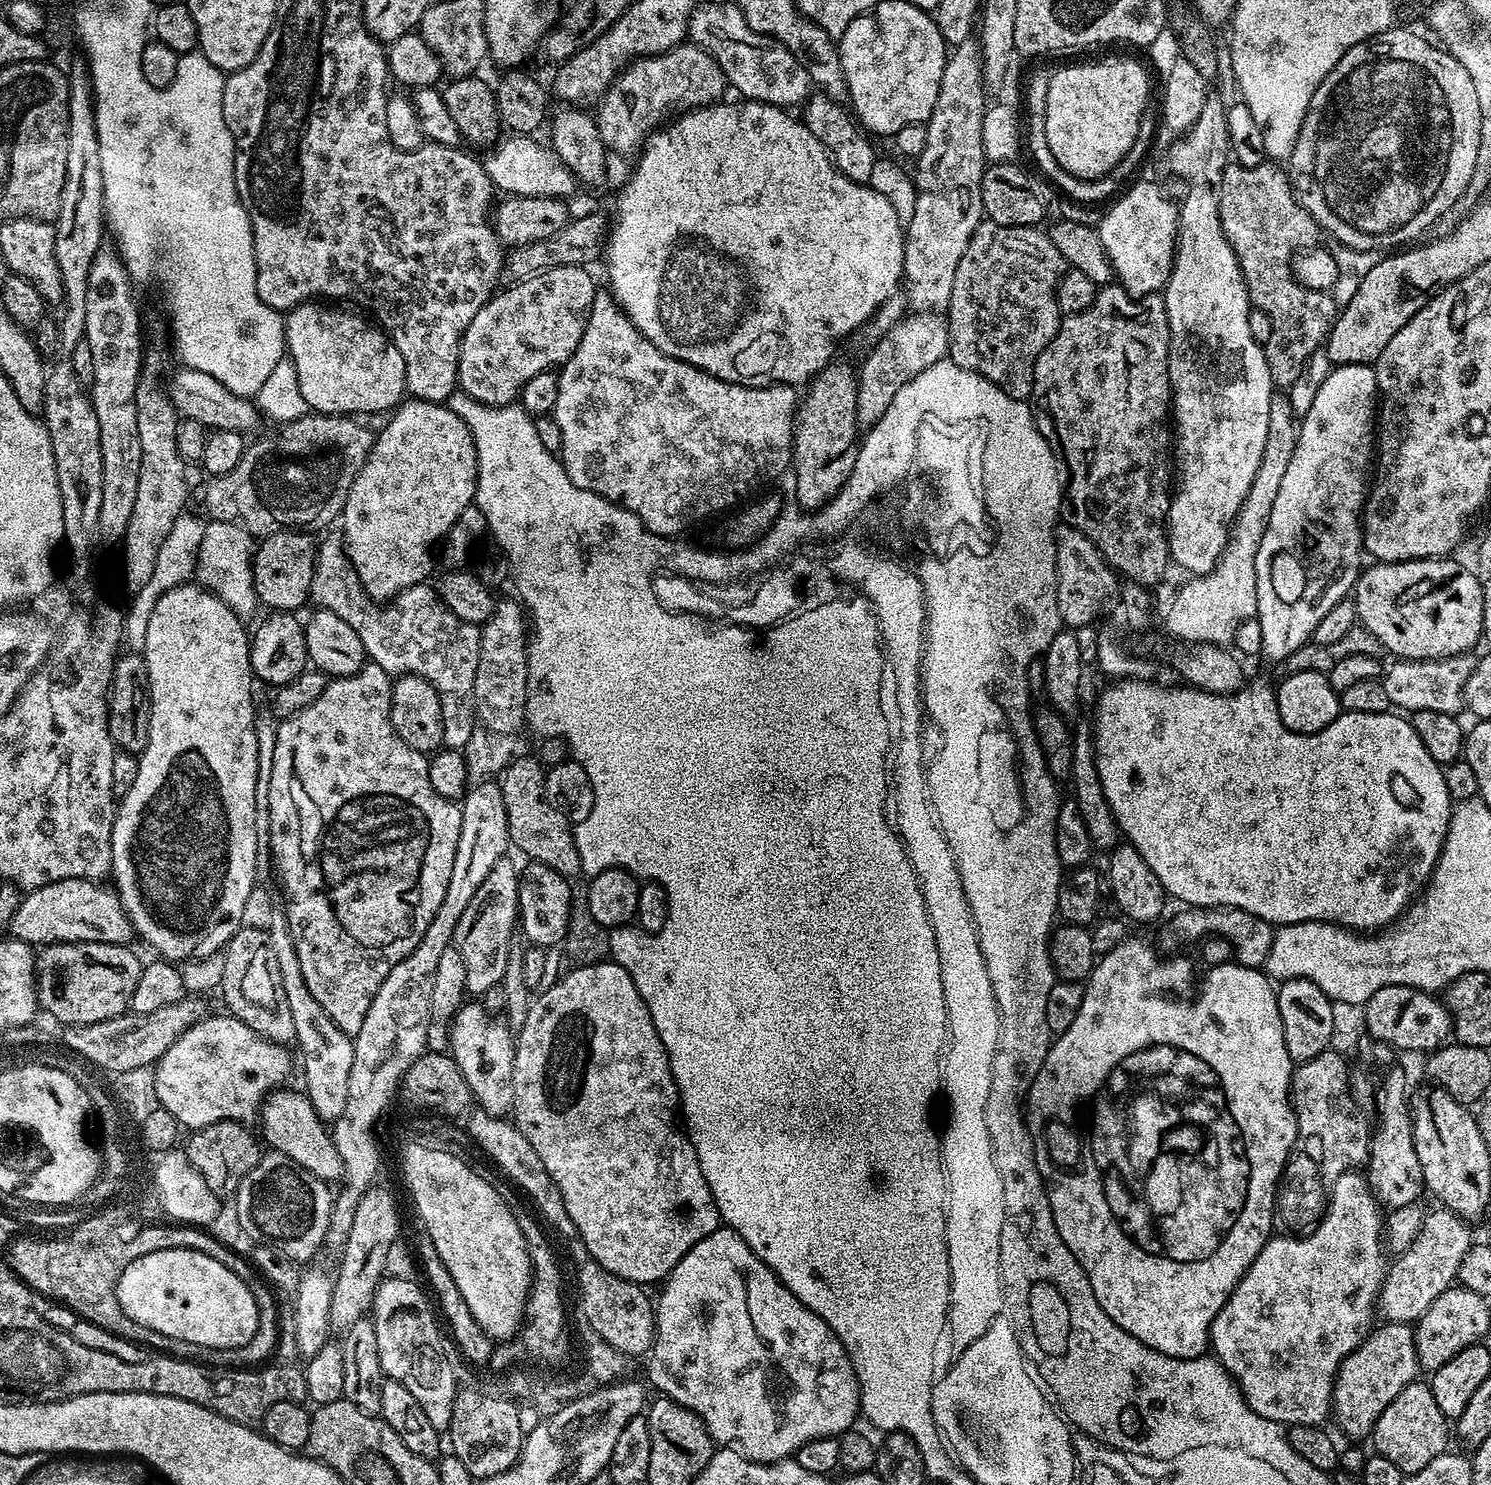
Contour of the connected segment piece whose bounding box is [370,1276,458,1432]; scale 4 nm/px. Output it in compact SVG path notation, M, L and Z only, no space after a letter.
M389 1276L381 1279L375 1290L375 1298L372 1299L370 1318L377 1335L381 1371L389 1379L406 1386L406 1390L413 1394L425 1411L430 1424L444 1432L453 1418L458 1381L450 1376L450 1364L444 1362L448 1352L444 1348L431 1301L425 1289L417 1284L415 1279Z

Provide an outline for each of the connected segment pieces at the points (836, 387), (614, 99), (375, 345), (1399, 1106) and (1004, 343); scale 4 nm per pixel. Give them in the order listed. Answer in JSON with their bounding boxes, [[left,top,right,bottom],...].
[[792,362,858,510],[595,48,726,156],[284,303,406,414],[1366,1066,1425,1209],[946,219,1066,401]]

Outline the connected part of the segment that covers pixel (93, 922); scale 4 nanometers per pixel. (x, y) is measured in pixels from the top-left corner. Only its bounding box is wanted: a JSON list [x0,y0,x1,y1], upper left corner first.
[11,880,134,946]

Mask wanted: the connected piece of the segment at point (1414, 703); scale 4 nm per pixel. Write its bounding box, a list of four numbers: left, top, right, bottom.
[1382,652,1475,716]

